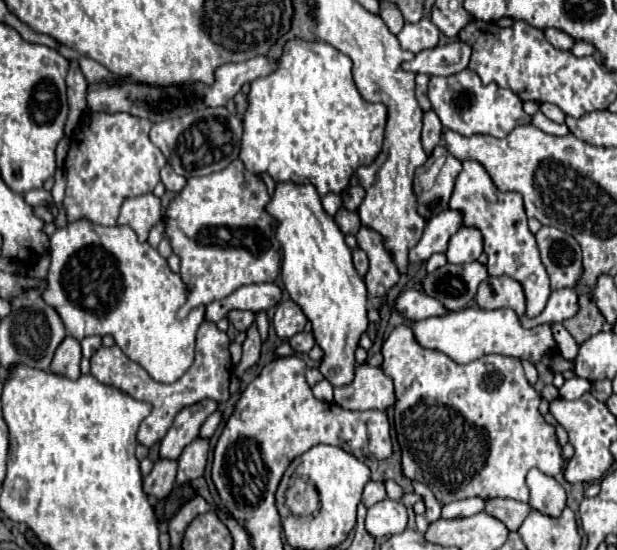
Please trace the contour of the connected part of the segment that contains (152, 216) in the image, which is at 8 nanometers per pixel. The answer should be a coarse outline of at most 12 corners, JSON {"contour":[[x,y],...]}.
{"contour":[[152,192],[126,198],[118,224],[140,242],[162,220]]}

